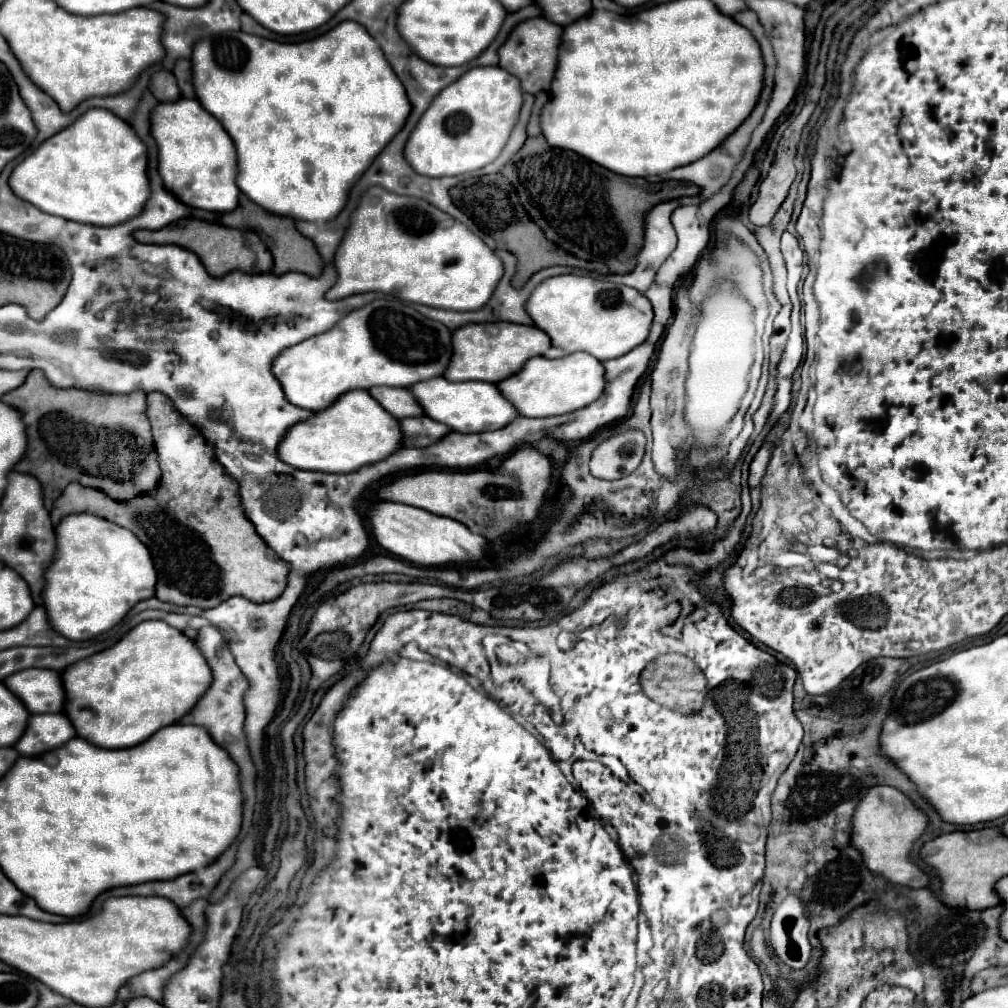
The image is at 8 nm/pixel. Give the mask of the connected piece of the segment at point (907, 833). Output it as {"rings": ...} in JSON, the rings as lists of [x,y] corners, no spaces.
{"rings":[[[875,787],[869,789],[863,801],[855,807],[855,817],[851,817],[851,845],[859,849],[863,863],[871,873],[879,873],[883,879],[905,885],[911,889],[921,889],[929,885],[929,875],[923,873],[909,859],[909,851],[915,839],[925,831],[927,817],[915,809],[915,805],[897,789]]]}

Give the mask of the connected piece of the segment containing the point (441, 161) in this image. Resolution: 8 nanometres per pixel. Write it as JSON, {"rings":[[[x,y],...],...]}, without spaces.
{"rings":[[[473,67],[431,101],[405,143],[405,161],[425,177],[461,175],[497,159],[523,105],[519,81],[501,67]]]}

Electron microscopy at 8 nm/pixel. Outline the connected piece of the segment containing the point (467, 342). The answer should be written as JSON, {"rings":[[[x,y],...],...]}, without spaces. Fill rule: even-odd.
{"rings":[[[467,323],[453,331],[453,355],[451,365],[447,365],[447,373],[443,377],[447,381],[487,381],[497,383],[507,379],[509,375],[517,373],[523,363],[531,357],[543,355],[551,341],[547,333],[533,325],[517,325],[517,323]]]}

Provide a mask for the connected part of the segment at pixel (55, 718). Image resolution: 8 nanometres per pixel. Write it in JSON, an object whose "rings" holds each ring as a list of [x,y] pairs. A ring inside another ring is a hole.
{"rings":[[[63,713],[31,715],[31,721],[27,723],[27,733],[23,733],[23,737],[15,743],[15,749],[19,749],[19,753],[27,757],[33,757],[61,747],[71,737],[75,737],[75,729]]]}

